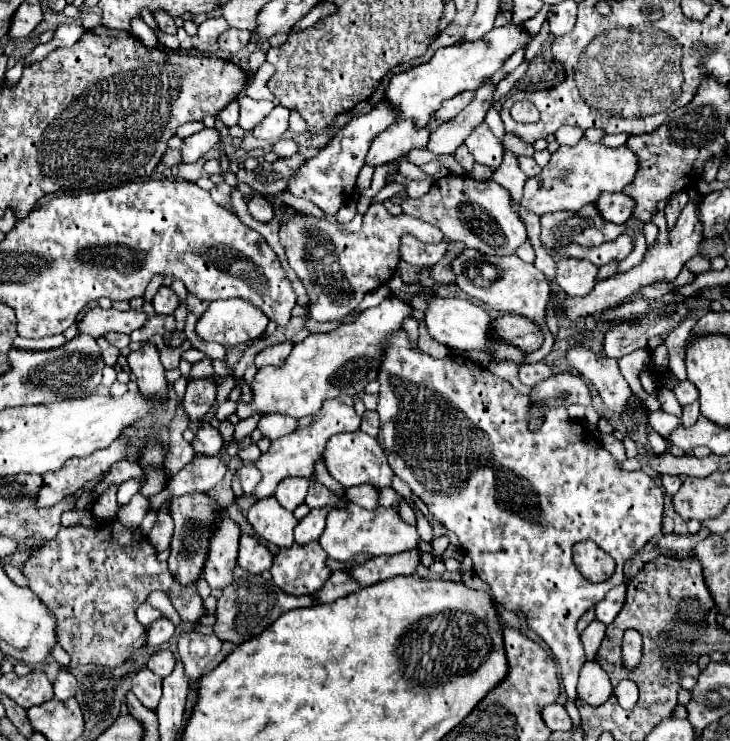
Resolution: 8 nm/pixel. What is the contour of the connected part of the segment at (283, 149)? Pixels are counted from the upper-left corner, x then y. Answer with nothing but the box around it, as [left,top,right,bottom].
[273,140,299,156]

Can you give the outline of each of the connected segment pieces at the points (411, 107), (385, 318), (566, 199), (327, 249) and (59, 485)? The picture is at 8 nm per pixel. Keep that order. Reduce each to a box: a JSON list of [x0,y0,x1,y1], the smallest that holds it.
[[385,22,529,126],[237,298,411,420],[521,138,637,216],[279,202,443,322],[35,440,127,508]]

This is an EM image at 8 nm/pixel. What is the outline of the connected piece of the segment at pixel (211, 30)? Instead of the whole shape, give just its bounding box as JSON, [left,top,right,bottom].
[197,16,229,44]

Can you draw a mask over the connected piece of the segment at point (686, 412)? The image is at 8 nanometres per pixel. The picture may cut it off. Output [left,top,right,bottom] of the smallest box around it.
[681,400,699,426]

